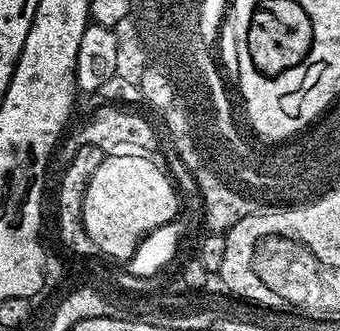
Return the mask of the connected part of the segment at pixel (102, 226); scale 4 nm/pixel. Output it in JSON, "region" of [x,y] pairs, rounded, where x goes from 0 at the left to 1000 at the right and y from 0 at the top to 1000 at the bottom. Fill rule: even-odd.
{"region":[[[312,471],[306,492],[288,502],[265,538],[241,619],[241,656],[253,701],[282,740],[309,749],[344,789],[374,789],[432,707],[521,659],[518,619],[524,631],[524,574],[491,514],[429,498],[415,483]]]}

